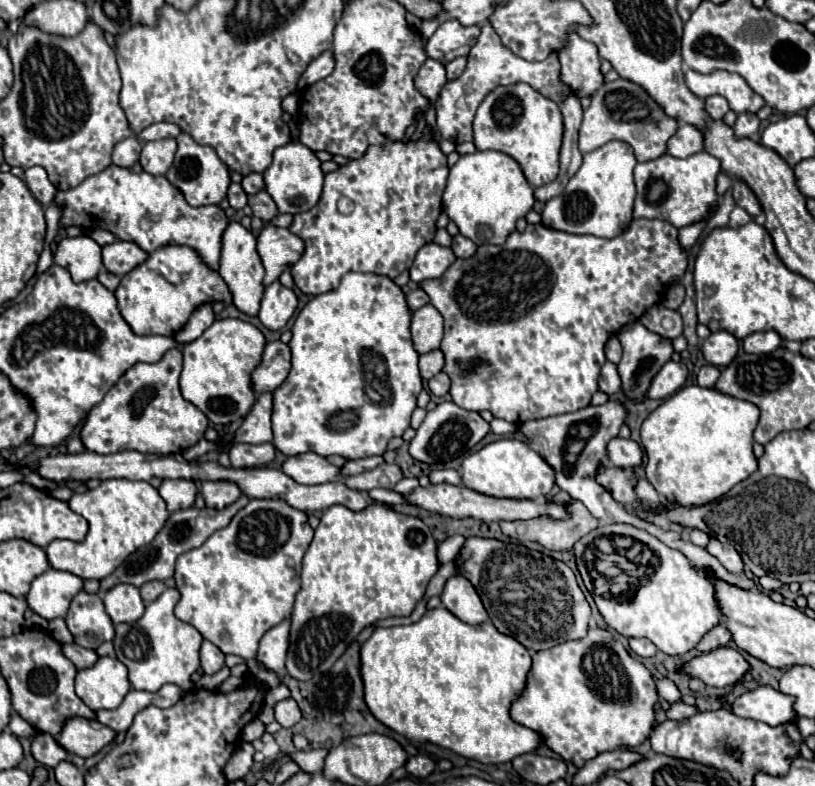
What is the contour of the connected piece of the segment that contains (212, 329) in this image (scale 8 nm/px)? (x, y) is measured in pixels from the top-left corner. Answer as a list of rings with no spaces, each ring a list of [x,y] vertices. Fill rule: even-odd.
[[[239,318],[215,320],[201,338],[181,346],[183,370],[181,392],[183,398],[193,402],[213,424],[231,424],[245,416],[255,404],[255,392],[251,386],[251,372],[261,362],[265,338],[249,322]]]

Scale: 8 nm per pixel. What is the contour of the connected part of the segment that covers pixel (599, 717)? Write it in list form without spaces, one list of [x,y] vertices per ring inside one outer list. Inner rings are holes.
[[[591,622],[589,634],[581,640],[569,640],[551,650],[541,650],[533,656],[533,668],[527,678],[527,688],[513,702],[511,716],[515,722],[539,732],[553,752],[557,752],[565,762],[581,768],[587,760],[595,758],[607,750],[619,750],[623,746],[637,748],[643,744],[655,724],[655,702],[657,688],[651,672],[637,660],[629,656],[621,642],[613,638],[611,632],[597,628]]]

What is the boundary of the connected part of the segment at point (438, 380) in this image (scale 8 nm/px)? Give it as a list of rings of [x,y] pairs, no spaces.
[[[439,372],[437,376],[433,376],[429,380],[429,390],[435,396],[445,396],[449,392],[449,386],[451,386],[451,382],[449,382],[449,376],[445,372]]]

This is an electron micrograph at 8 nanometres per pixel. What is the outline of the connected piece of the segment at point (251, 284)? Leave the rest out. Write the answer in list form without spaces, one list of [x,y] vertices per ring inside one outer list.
[[[231,222],[223,234],[223,250],[221,250],[221,262],[219,262],[219,274],[225,280],[231,298],[233,298],[233,306],[241,312],[245,312],[247,316],[257,316],[259,312],[259,304],[263,298],[263,264],[259,260],[257,254],[257,240],[255,236],[245,230],[239,222]]]

